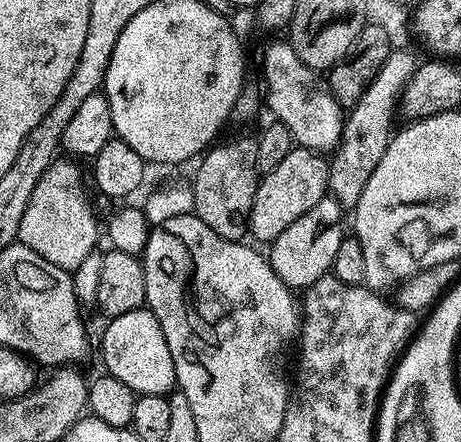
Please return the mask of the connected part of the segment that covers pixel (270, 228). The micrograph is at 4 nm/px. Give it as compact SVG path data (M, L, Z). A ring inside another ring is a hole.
M295 148L287 152L287 157L258 181L255 200L251 204L249 234L257 237L258 243L272 244L279 232L295 224L303 212L311 212L311 208L327 196L328 189L329 164L318 151Z

